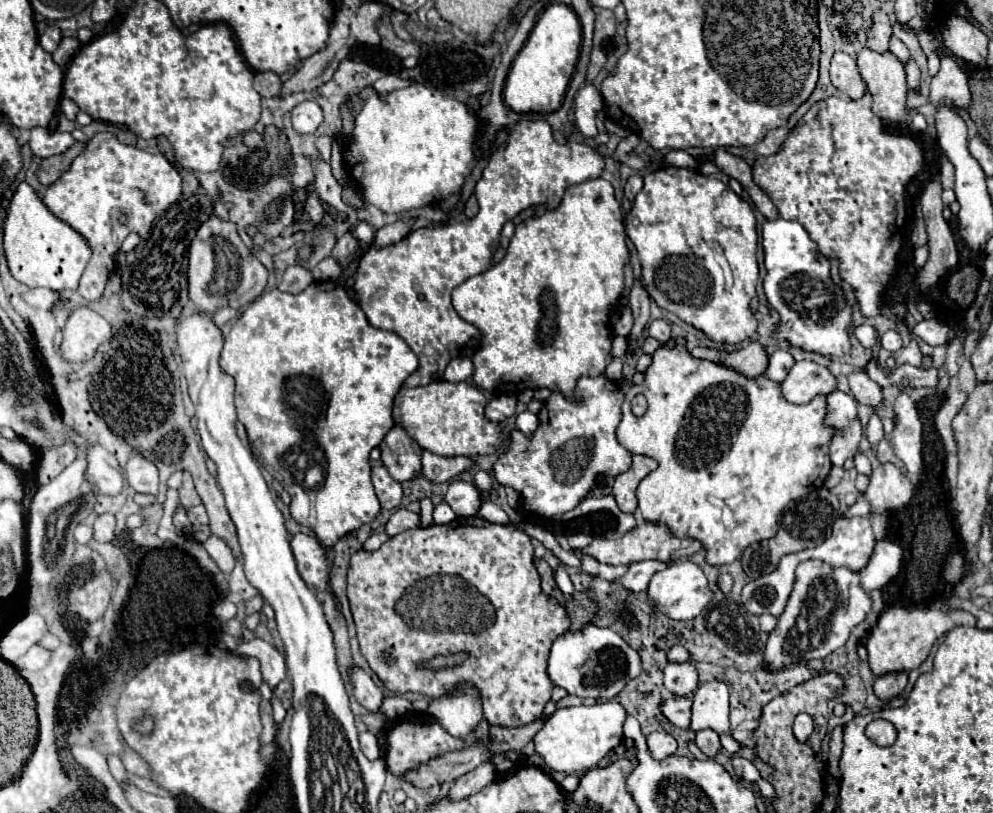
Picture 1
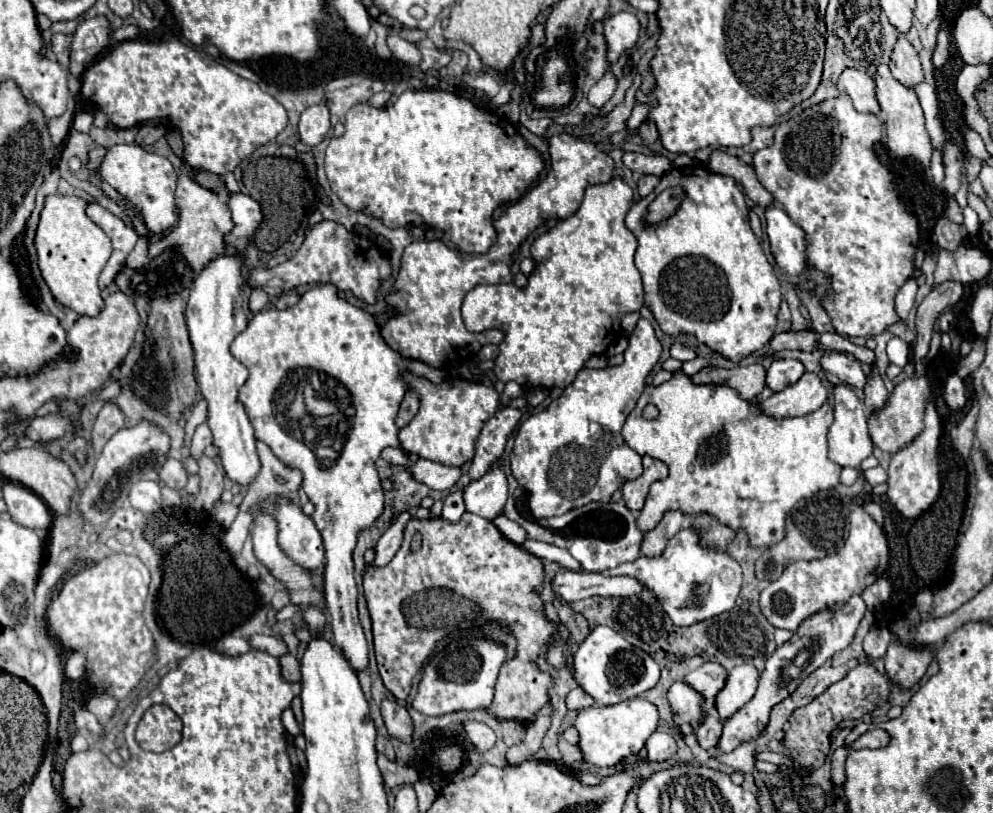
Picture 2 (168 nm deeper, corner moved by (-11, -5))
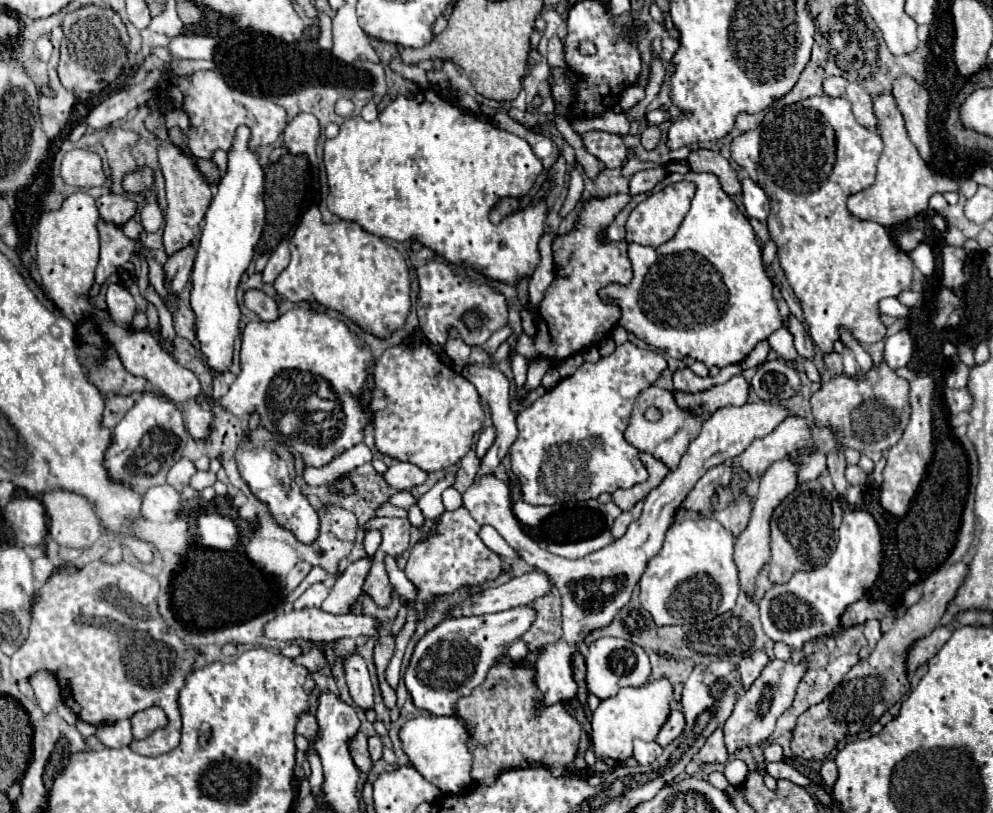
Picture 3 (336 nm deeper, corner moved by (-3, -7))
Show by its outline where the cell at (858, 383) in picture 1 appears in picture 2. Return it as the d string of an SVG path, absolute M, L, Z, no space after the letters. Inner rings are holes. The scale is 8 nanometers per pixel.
M832 352L822 358L822 368L834 376L838 376L842 382L850 384L852 388L864 388L868 382L868 374L862 370L856 358L846 356L842 352Z

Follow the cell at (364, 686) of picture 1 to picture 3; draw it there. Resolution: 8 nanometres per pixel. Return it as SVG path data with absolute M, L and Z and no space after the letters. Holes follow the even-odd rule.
M418 716L402 726L400 740L404 752L410 758L410 764L440 792L462 794L474 788L474 782L470 778L472 754L466 746L468 730L462 720L454 716Z

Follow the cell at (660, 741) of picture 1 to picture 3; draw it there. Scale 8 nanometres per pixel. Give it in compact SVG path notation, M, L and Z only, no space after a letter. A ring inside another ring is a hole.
M634 740L634 758L638 760L638 764L648 766L660 754L662 754L662 746L660 744L656 744L656 742L644 742L644 740Z

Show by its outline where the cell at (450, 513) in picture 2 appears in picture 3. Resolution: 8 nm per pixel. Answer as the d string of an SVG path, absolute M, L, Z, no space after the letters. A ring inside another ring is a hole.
M450 486L450 488L446 488L446 490L442 492L442 502L444 502L444 508L446 508L446 510L458 510L458 508L462 506L462 496L460 496L458 490L454 490L454 488Z

